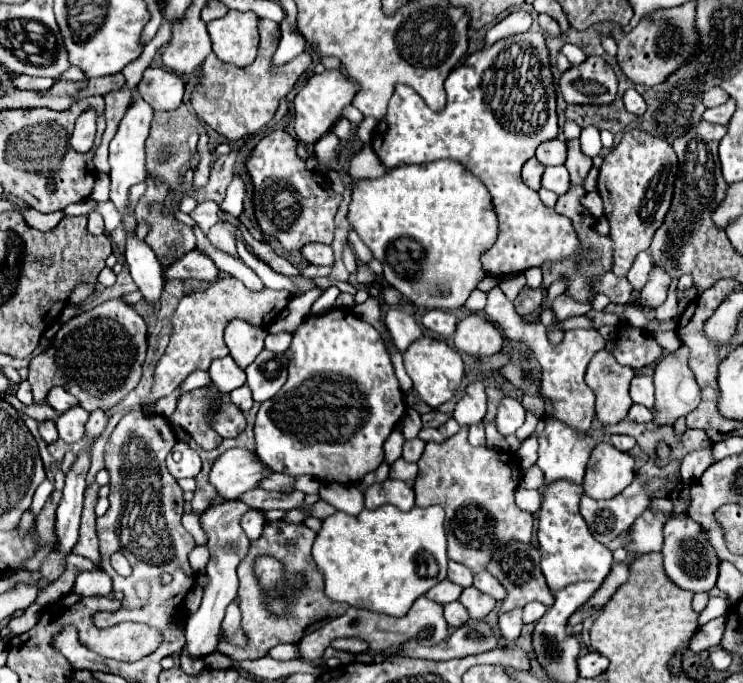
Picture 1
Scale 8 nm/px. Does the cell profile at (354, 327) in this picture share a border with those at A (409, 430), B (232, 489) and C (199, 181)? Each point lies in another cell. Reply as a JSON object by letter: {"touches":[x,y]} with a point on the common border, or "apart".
{"A":{"touches":[403,417]},"B":{"touches":[262,462]},"C":"apart"}

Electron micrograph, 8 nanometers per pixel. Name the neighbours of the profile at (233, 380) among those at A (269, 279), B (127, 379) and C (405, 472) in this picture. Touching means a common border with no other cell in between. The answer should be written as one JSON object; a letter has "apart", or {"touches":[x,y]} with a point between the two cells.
{"A":"apart","B":"apart","C":"apart"}

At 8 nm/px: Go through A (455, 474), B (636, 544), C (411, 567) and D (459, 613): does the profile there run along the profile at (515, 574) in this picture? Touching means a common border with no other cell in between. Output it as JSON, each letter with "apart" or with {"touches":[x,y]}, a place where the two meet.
{"A":{"touches":[504,544]},"B":"apart","C":"apart","D":"apart"}

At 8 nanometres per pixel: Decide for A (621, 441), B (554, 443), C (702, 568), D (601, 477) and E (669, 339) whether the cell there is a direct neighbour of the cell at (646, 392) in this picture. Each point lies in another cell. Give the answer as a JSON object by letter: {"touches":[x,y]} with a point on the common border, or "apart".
{"A":"apart","B":"apart","C":"apart","D":"apart","E":"apart"}

